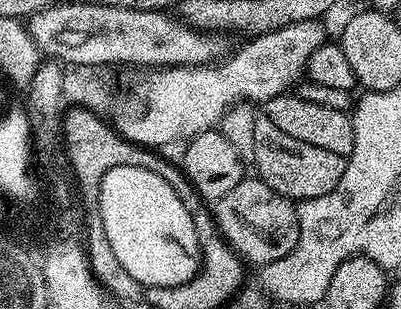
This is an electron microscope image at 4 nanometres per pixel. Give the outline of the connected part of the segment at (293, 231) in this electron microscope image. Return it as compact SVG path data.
M245 177L232 191L225 193L225 197L214 200L213 214L228 245L248 264L272 263L285 257L285 253L297 245L298 206L258 177Z

